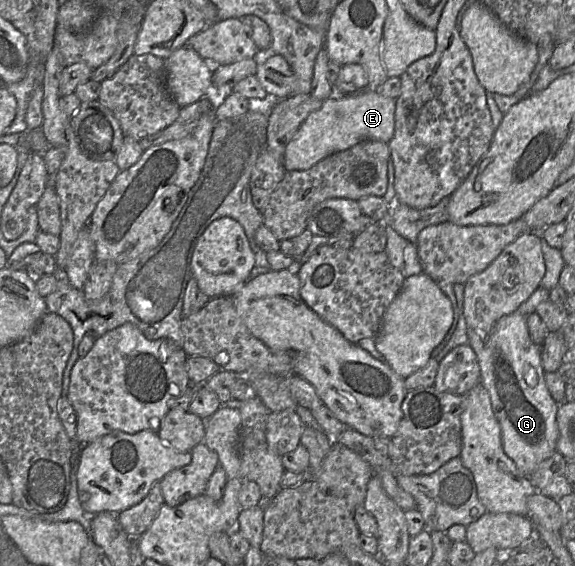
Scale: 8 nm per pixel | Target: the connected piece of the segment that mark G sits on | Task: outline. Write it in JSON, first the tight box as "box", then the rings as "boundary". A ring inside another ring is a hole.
{"box":[467,310,559,477],"boundary":[[[517,310],[501,317],[487,335],[479,335],[475,330],[467,328],[467,336],[480,367],[480,382],[489,393],[493,412],[501,427],[504,452],[524,476],[530,477],[542,461],[556,452],[559,437],[556,421],[559,404],[551,396],[545,382],[541,347],[536,345],[529,335],[527,316]]]}

